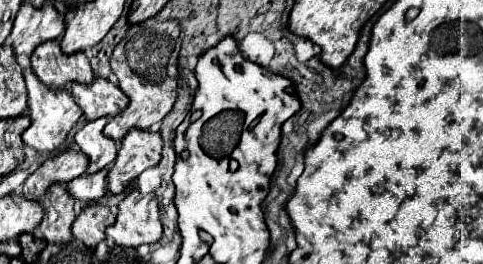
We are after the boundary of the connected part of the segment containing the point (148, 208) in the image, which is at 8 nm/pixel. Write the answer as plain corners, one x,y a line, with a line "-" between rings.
133,188
119,204
115,224
107,228
107,236
113,238
117,246
139,248
141,244
155,244
163,234
159,220
157,196
139,194

